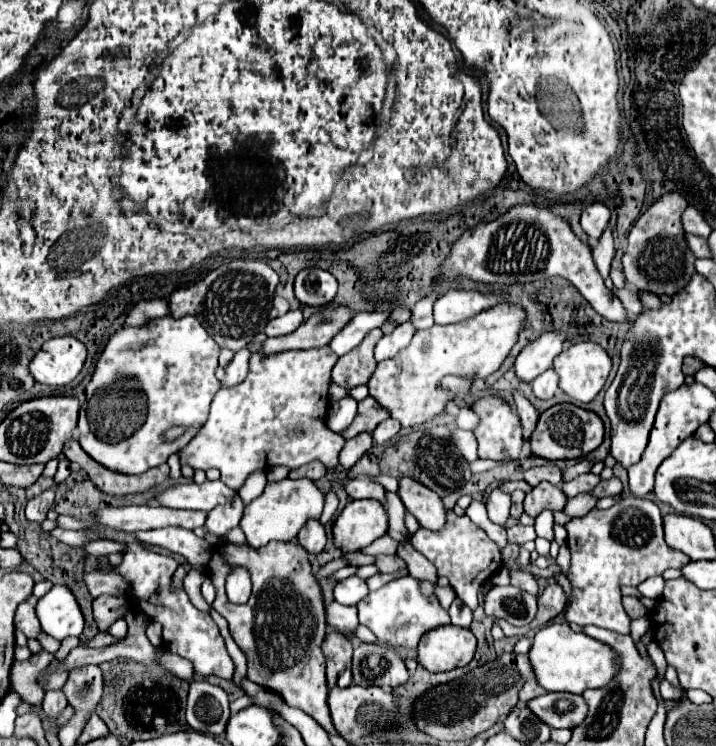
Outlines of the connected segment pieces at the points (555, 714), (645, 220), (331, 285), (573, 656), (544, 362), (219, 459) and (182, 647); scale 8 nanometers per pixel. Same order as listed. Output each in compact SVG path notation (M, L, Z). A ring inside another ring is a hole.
M546 693L528 703L528 707L550 727L568 727L574 729L584 721L586 703L582 695L556 695Z
M668 191L636 219L628 233L628 247L622 255L622 271L630 287L638 291L652 291L656 295L674 295L696 273L696 257L686 245L680 221L686 205L688 203L680 191Z
M318 267L302 269L294 281L296 299L302 305L312 305L312 307L322 307L330 303L336 295L336 289L338 281L328 271Z
M552 623L542 627L534 635L532 649L528 653L530 665L534 669L536 681L546 691L568 691L584 693L586 689L606 687L608 681L616 675L618 667L614 663L616 653L606 643L588 637L586 633L574 633L568 623Z
M550 331L530 341L516 357L514 369L522 381L534 381L544 369L552 367L552 359L564 349L568 337L564 331Z
M330 347L276 355L254 353L248 377L240 385L222 387L214 395L206 425L180 451L182 465L204 471L216 467L222 473L222 481L234 491L256 469L270 469L274 465L296 469L314 459L322 461L328 469L336 467L344 439L328 431L324 423L330 371L336 361L338 355Z
M138 543L128 545L124 553L124 561L116 571L130 583L132 587L132 607L138 607L150 621L158 621L164 627L164 647L180 657L186 657L193 663L195 672L203 675L215 675L226 680L232 680L235 665L229 656L224 639L216 633L216 623L204 611L198 611L188 595L180 589L172 589L172 575L178 567L178 561L148 551Z

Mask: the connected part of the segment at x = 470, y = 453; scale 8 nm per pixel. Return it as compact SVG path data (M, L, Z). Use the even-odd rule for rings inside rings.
M454 429L454 431L452 431L452 443L460 449L462 457L464 457L468 463L472 463L472 461L478 459L478 455L476 455L476 447L478 447L478 445L476 445L476 437L474 437L472 431Z

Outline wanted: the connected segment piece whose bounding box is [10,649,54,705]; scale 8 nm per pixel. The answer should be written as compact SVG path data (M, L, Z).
M42 649L40 653L34 653L28 661L22 661L22 663L14 661L10 681L12 681L12 689L22 697L22 701L32 705L42 703L44 691L42 687L38 687L36 675L40 675L40 671L44 671L44 667L48 667L52 659L54 655Z

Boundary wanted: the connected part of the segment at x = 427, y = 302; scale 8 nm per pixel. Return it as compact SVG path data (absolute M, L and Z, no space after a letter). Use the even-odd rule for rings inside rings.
M436 293L420 299L414 309L412 309L412 323L418 327L418 329L428 329L434 325L434 319L432 319L432 307L434 307L434 301L438 299Z

